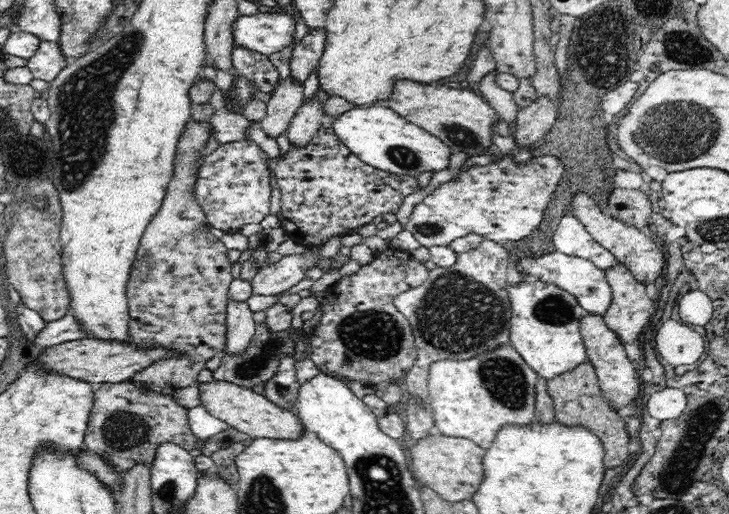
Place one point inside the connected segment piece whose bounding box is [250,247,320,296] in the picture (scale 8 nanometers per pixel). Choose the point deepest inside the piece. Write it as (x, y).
(273, 279)

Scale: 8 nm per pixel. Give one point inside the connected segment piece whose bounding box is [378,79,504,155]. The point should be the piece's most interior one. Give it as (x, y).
(465, 121)

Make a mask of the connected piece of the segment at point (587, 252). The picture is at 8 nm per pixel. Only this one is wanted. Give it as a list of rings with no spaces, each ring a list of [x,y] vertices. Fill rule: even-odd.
[[[573,214],[560,219],[556,228],[552,230],[552,242],[556,251],[568,256],[586,258],[604,272],[617,262],[614,254],[596,242],[580,219]]]

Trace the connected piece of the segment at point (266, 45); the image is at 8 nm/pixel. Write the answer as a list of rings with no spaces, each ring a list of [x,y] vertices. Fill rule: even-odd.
[[[291,9],[283,13],[257,12],[236,17],[231,24],[235,46],[243,46],[260,55],[280,52],[290,46],[295,35],[296,21]]]

